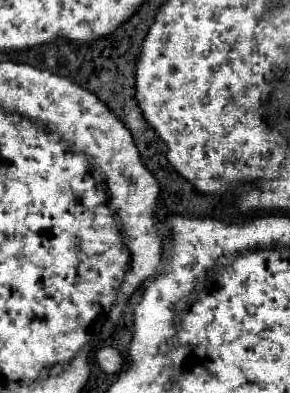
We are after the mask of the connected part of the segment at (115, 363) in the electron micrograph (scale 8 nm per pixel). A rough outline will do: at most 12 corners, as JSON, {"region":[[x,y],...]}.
{"region":[[111,346],[95,352],[95,362],[105,374],[123,366],[119,350]]}

